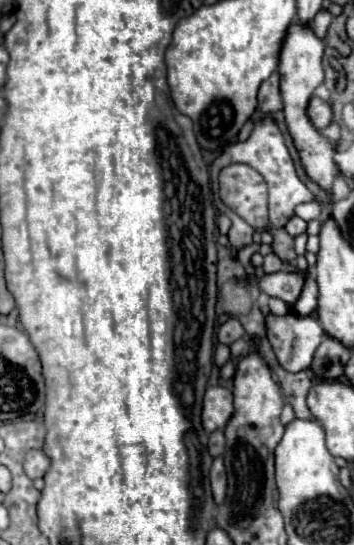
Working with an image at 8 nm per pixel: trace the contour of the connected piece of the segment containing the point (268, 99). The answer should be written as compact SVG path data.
M273 73L267 81L261 83L257 101L259 101L259 109L263 113L275 113L275 111L283 109L281 95L279 95L279 75L277 73Z

